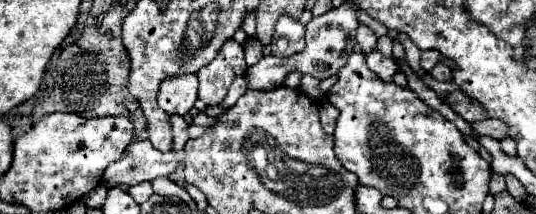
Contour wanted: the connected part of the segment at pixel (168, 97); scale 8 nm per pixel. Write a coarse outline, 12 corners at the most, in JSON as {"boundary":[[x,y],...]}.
{"boundary":[[196,74],[164,78],[158,106],[186,116],[198,90]]}

